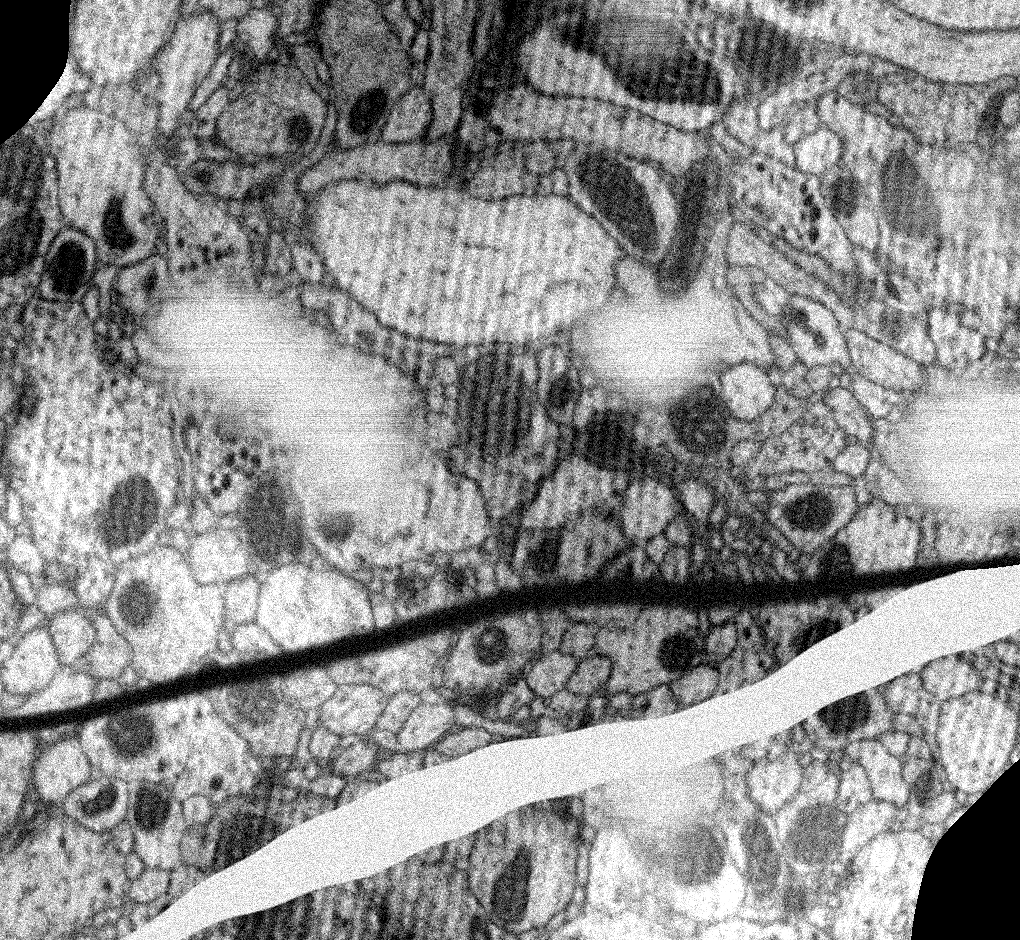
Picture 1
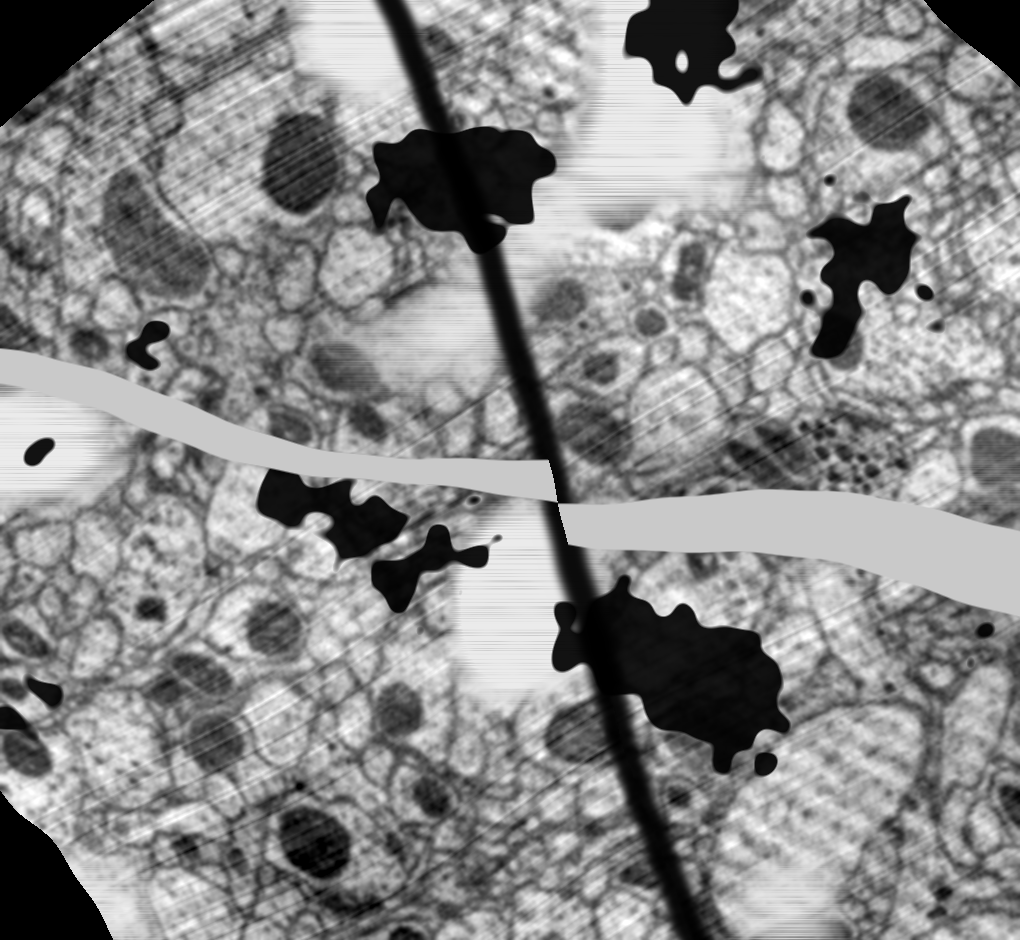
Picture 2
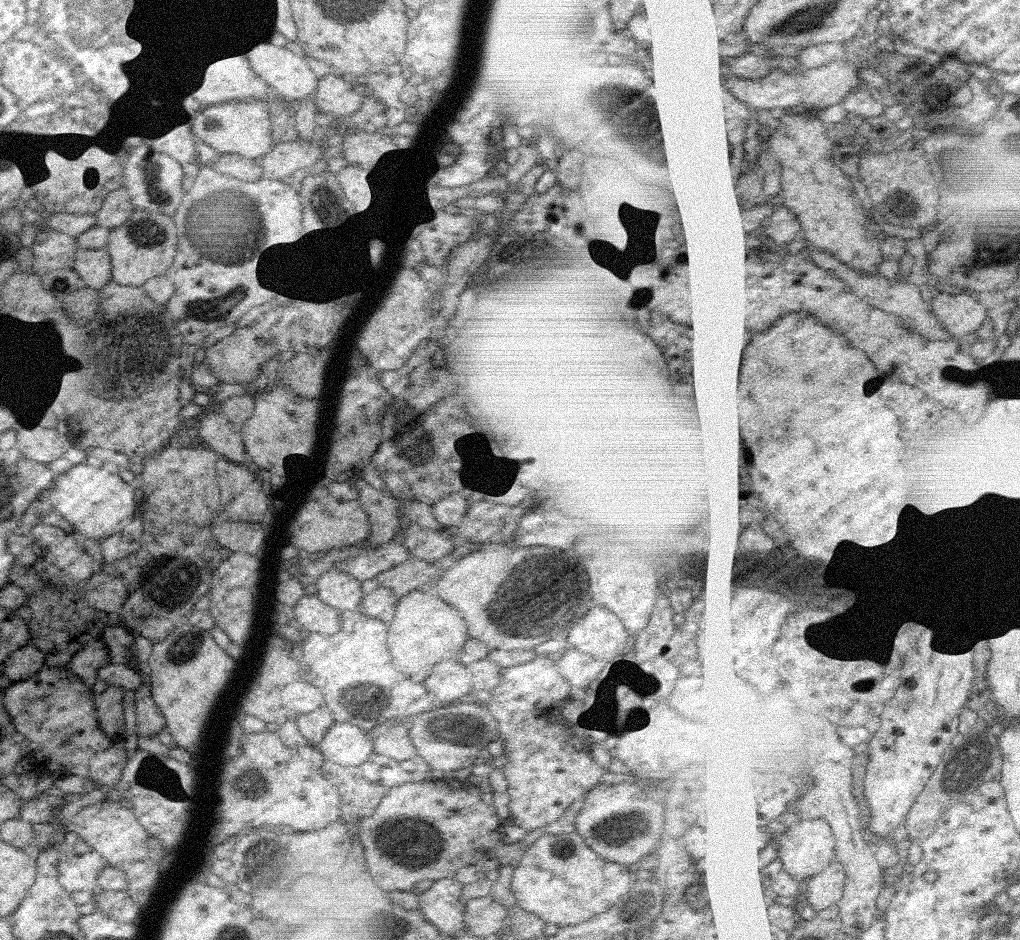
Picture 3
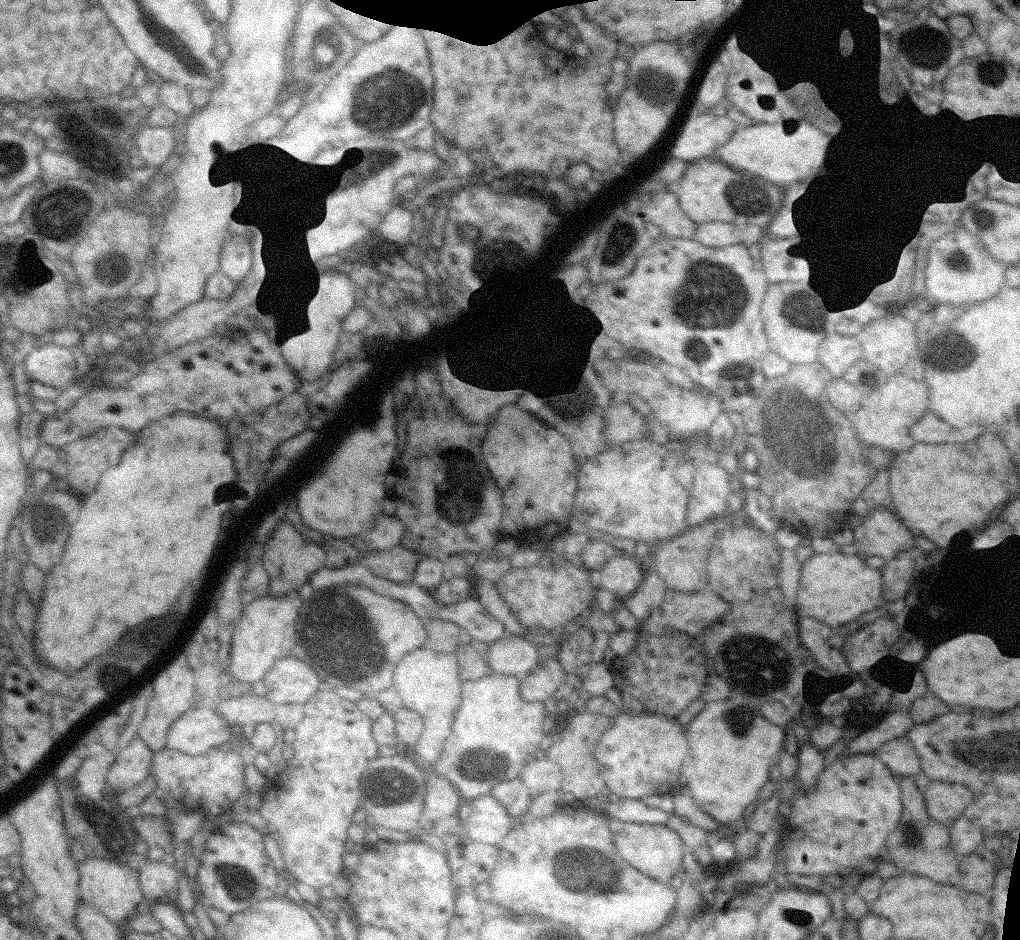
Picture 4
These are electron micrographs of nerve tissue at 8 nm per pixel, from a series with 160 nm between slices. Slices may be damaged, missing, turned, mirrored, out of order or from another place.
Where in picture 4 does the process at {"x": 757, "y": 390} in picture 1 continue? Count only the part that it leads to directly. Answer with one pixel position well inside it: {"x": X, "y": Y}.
{"x": 198, "y": 730}

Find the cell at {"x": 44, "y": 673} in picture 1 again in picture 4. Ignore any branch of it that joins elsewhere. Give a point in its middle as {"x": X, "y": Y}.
{"x": 690, "y": 138}

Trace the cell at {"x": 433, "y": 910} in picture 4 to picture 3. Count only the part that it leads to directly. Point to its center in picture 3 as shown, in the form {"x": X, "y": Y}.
{"x": 429, "y": 827}

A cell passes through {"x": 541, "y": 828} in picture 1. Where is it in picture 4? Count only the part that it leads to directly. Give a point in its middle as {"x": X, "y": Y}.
{"x": 669, "y": 670}

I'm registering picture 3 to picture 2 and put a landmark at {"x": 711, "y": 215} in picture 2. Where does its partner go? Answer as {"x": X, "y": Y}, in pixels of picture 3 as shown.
{"x": 315, "y": 180}

